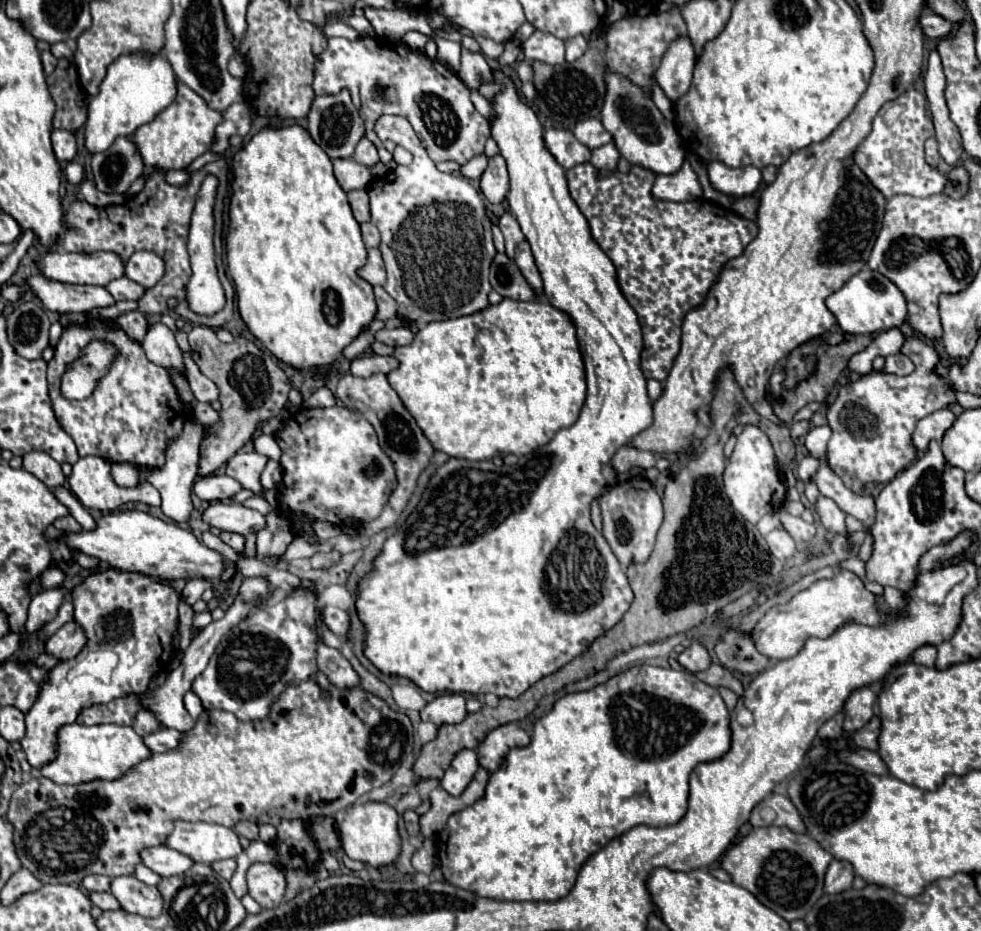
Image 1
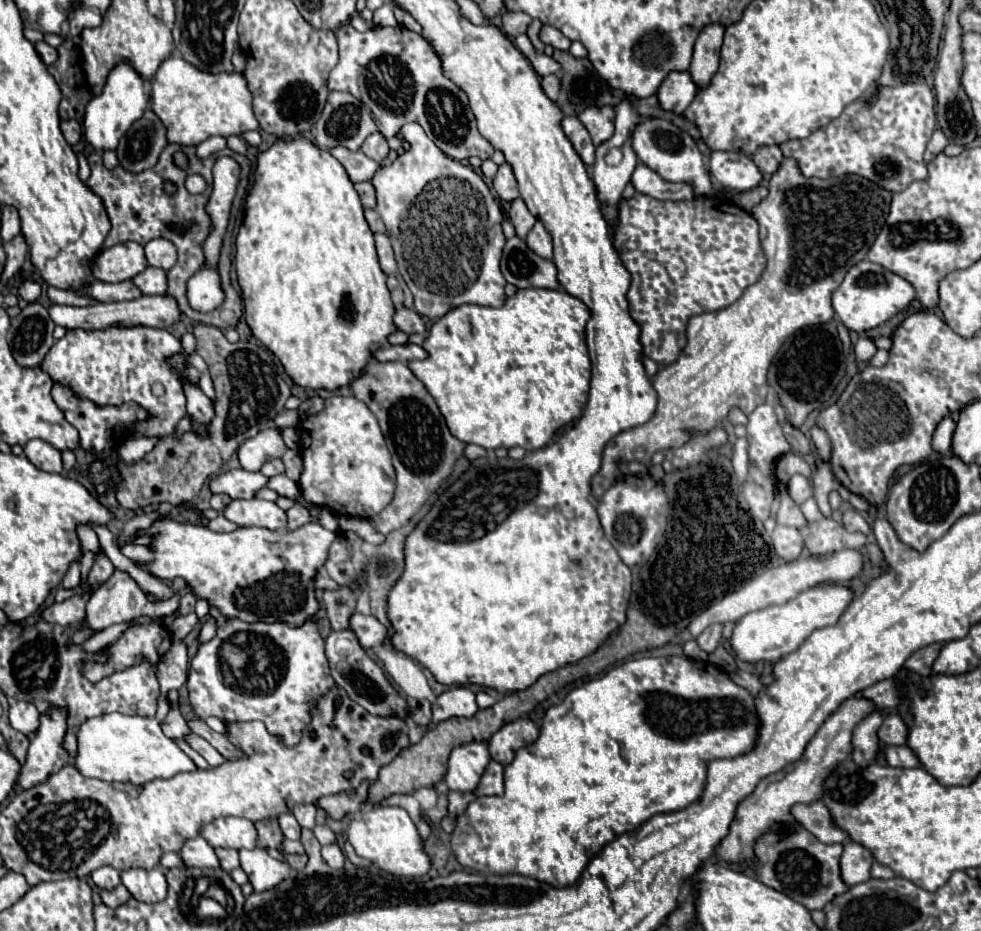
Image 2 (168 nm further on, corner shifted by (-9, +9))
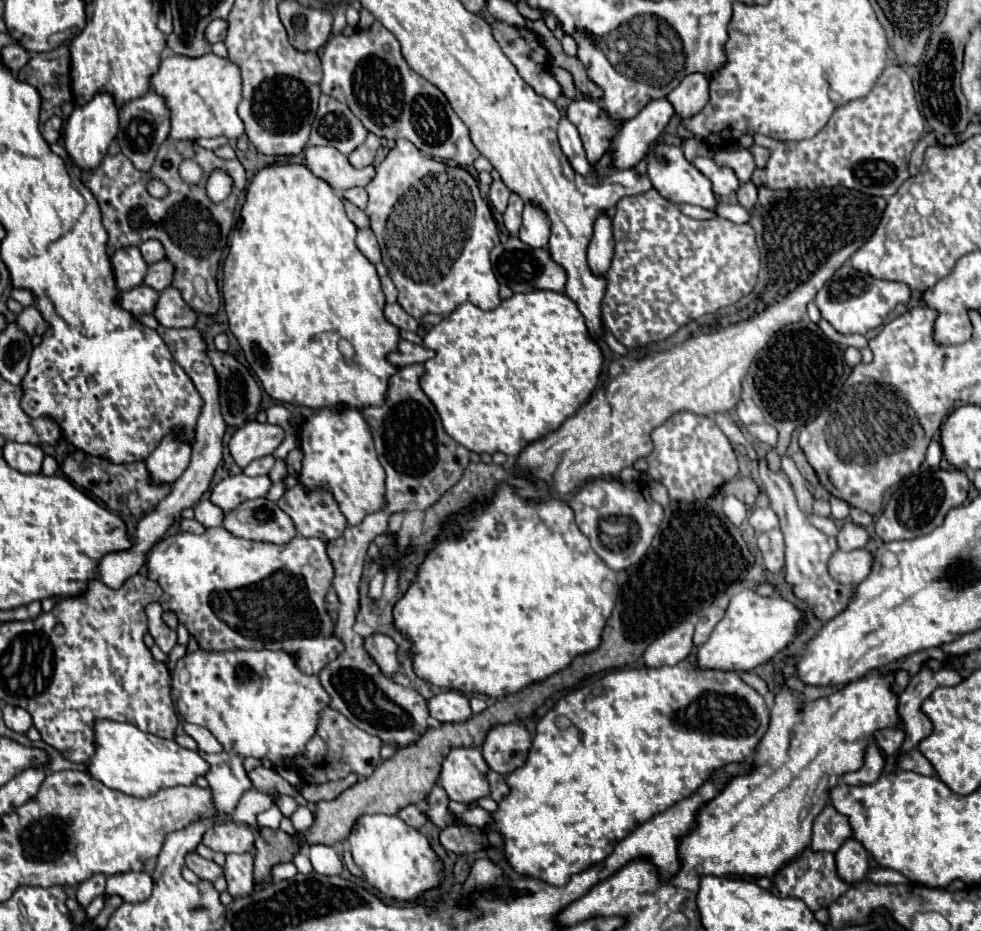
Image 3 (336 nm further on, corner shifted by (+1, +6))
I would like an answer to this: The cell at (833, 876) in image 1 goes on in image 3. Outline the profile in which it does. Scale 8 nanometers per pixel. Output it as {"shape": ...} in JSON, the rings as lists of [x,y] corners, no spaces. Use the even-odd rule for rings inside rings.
{"shape":[[[849,837],[835,853],[835,863],[837,863],[837,873],[841,875],[841,879],[845,879],[845,883],[863,881],[869,871],[867,851],[853,837]]]}

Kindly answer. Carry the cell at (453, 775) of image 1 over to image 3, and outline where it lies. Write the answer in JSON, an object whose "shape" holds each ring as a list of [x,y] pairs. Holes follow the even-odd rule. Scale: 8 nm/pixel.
{"shape":[[[459,747],[451,749],[445,757],[439,773],[439,783],[447,791],[449,799],[471,803],[489,795],[487,763],[479,749]]]}

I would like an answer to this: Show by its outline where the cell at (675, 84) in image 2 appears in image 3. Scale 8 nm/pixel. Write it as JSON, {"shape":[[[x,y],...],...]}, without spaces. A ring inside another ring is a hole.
{"shape":[[[661,97],[649,101],[631,121],[627,121],[611,143],[617,169],[627,169],[639,163],[645,157],[649,145],[661,137],[673,115],[673,105],[667,97]]]}

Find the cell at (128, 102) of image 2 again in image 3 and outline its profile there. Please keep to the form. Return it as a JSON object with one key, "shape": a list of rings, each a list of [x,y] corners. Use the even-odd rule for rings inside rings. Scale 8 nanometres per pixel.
{"shape":[[[97,93],[87,105],[75,107],[71,113],[63,137],[65,137],[65,149],[69,157],[81,167],[81,169],[93,169],[101,163],[101,159],[107,155],[109,143],[115,139],[119,127],[119,105],[115,103],[111,93]]]}

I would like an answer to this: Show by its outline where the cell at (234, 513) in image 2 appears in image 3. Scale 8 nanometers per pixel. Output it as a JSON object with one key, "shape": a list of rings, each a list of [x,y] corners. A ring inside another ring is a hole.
{"shape":[[[267,499],[245,501],[239,509],[229,511],[223,519],[223,527],[243,539],[265,543],[287,543],[295,537],[295,527],[289,515],[285,515],[277,503]]]}

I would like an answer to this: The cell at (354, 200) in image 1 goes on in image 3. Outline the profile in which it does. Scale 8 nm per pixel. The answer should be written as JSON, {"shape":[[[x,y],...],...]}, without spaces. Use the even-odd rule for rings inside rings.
{"shape":[[[363,187],[347,189],[347,191],[343,191],[341,195],[343,195],[347,201],[351,201],[353,205],[357,205],[359,209],[365,209],[365,205],[367,205],[367,193],[365,193],[365,189],[363,189]]]}

